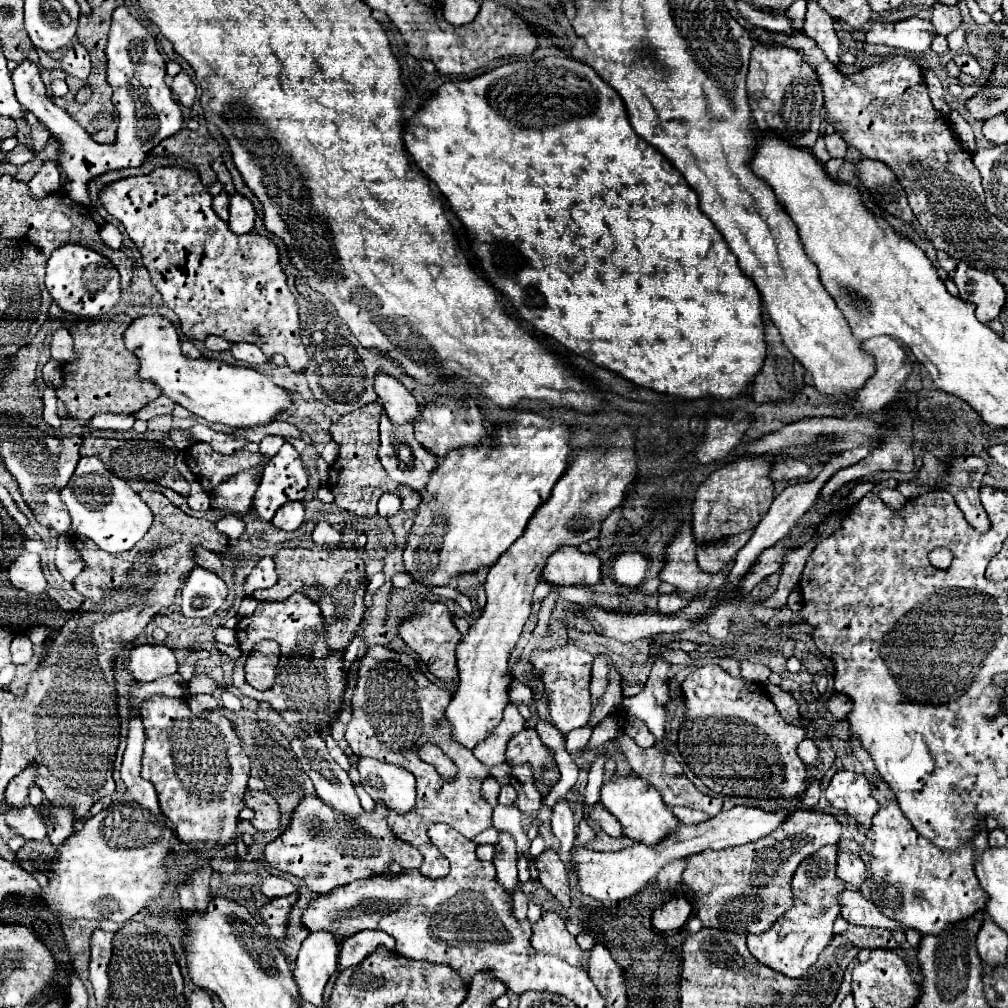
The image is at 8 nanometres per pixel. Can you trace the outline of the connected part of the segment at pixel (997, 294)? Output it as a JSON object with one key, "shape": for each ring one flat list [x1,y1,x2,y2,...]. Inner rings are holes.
{"shape":[[960,262,956,266,954,284,960,290,960,298,966,302,972,302,976,306,976,318,984,324,998,318,1002,306,1004,306,1004,286,988,272,980,272,970,268,968,264]]}

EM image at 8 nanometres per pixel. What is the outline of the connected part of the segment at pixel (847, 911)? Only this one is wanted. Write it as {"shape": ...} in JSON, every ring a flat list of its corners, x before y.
{"shape":[[846,890,840,896,842,912,840,916,856,926,872,926,872,928,888,928,888,930,900,930,900,924,896,920,888,920,870,900,866,900,856,890]]}

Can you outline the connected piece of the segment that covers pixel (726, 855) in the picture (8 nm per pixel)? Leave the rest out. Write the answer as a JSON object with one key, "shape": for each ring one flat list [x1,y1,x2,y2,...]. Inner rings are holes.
{"shape":[[796,810,788,824,776,828,776,832,748,842,736,848,704,850,688,858,686,886,700,890,700,920,708,928,732,930,736,934,762,934,776,918,780,918,788,906,792,906,790,876,798,868,800,860,814,854,824,844,838,844,842,826,834,816,824,812]]}

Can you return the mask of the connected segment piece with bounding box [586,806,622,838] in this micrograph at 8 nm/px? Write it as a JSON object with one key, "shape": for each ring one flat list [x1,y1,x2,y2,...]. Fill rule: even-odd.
{"shape":[[594,806,594,808,590,808,586,816,592,818,592,820,596,820,596,822,600,824,600,828,602,828,608,836,612,836,612,838,620,838,620,836,622,836,622,834,620,834,620,824,616,824,614,816,612,816,604,806]]}

